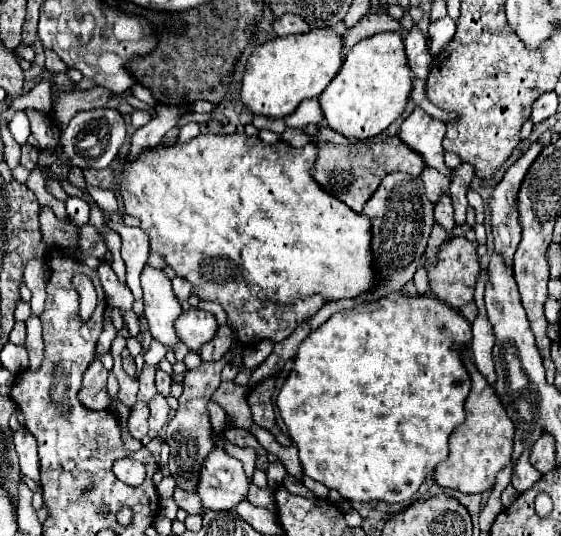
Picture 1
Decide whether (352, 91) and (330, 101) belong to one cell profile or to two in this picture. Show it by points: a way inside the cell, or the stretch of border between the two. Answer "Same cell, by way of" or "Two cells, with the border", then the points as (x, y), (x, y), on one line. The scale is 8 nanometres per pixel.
Same cell, by way of (332, 101)

